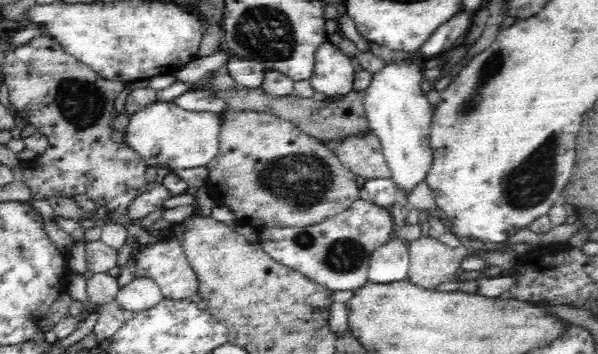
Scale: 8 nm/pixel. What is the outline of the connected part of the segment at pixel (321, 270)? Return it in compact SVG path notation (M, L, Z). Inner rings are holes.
M358 198L346 211L316 225L261 228L258 243L272 259L295 268L320 286L332 291L348 291L365 285L371 253L392 238L394 231L390 208Z

